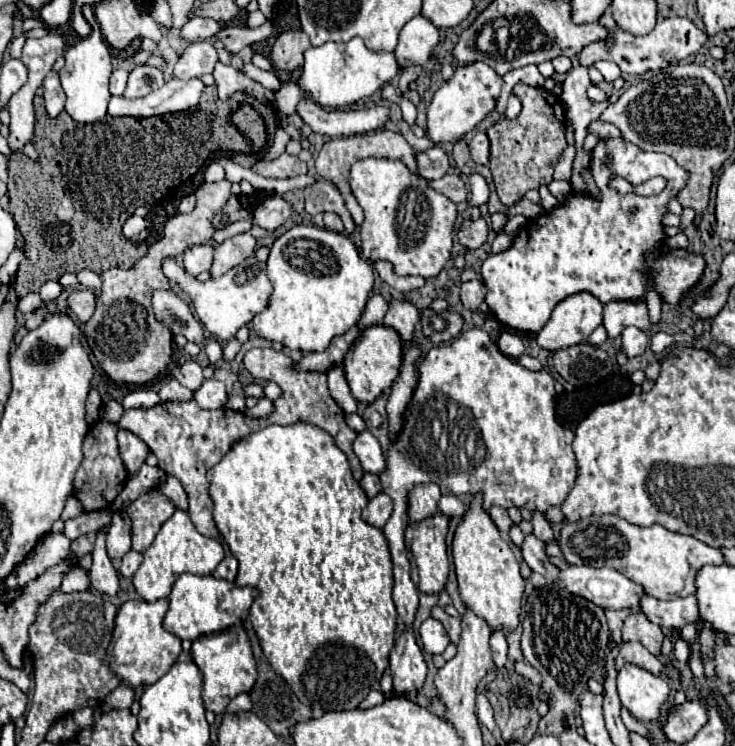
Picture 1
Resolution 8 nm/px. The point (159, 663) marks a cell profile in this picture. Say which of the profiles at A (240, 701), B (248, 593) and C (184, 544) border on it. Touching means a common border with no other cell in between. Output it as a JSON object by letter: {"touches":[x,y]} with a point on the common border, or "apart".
{"A":"apart","B":{"touches":[163,622]},"C":{"touches":[153,601]}}

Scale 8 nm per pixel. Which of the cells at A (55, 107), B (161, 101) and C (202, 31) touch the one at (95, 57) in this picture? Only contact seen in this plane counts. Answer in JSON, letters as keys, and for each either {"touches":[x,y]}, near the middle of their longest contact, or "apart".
{"A":{"touches":[63,91]},"B":{"touches":[107,104]},"C":"apart"}

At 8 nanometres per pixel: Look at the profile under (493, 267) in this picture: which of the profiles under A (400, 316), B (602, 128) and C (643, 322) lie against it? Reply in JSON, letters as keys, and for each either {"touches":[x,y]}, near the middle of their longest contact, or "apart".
{"A":"apart","B":{"touches":[610,138]},"C":{"touches":[624,301]}}

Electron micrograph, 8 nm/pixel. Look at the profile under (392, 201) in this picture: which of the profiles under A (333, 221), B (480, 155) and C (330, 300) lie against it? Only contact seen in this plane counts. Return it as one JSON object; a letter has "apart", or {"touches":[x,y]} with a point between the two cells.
{"A":"apart","B":"apart","C":{"touches":[364,258]}}

